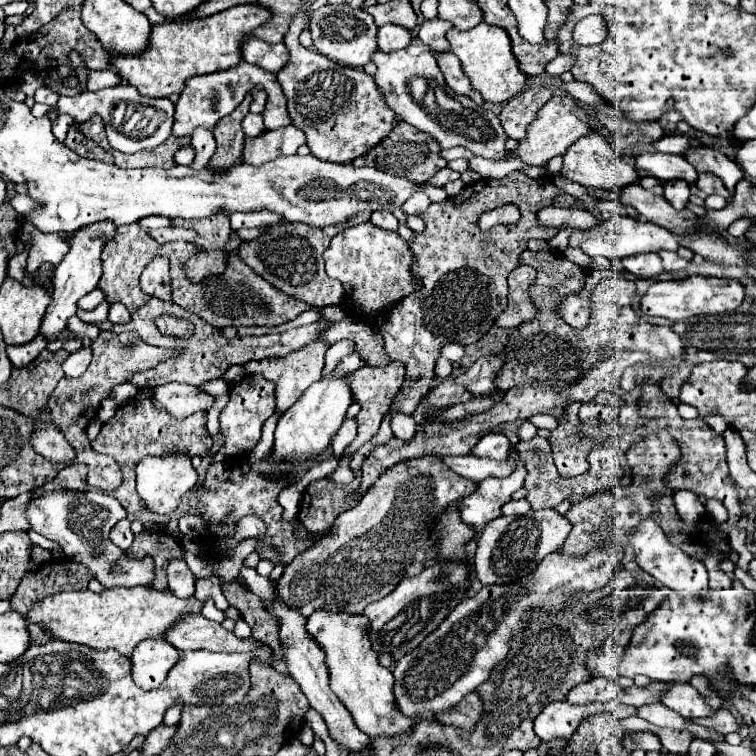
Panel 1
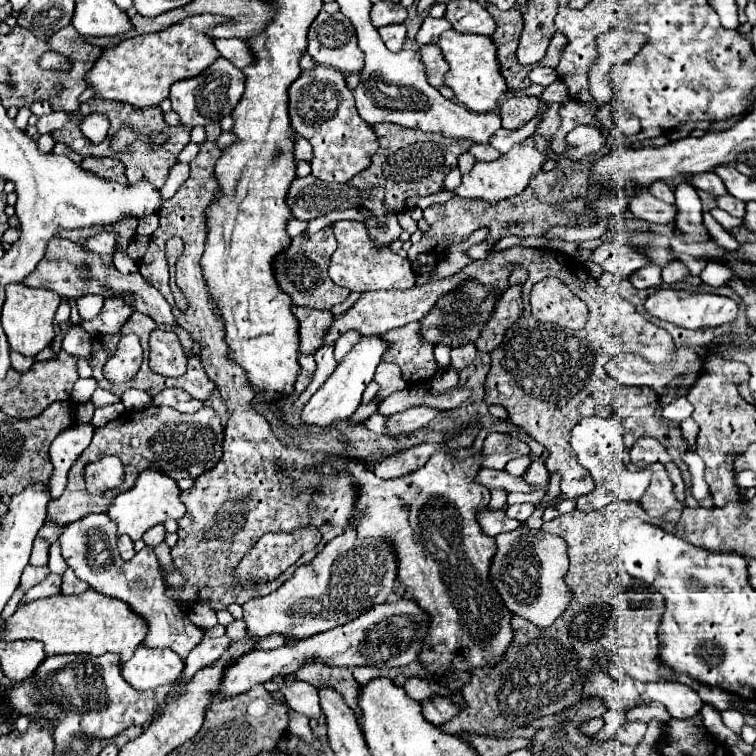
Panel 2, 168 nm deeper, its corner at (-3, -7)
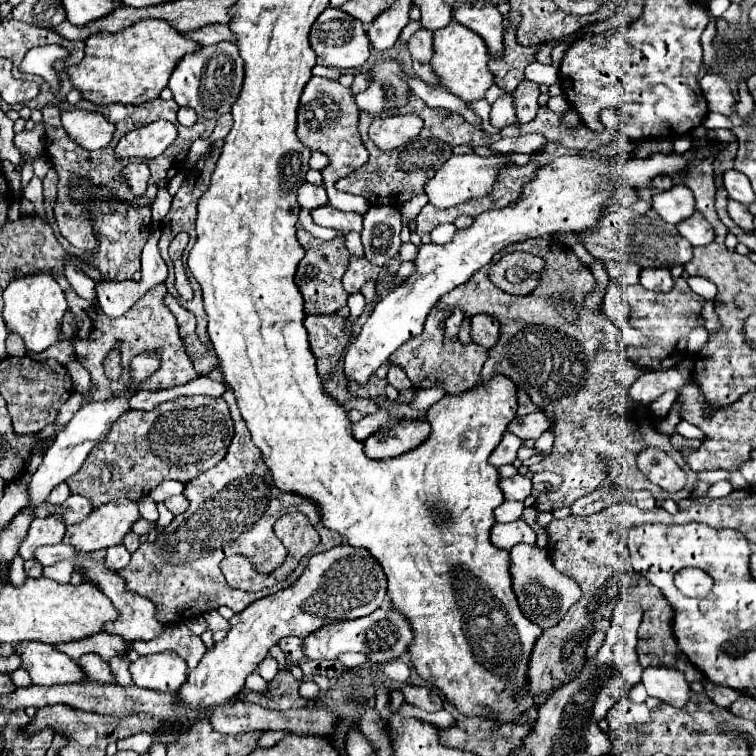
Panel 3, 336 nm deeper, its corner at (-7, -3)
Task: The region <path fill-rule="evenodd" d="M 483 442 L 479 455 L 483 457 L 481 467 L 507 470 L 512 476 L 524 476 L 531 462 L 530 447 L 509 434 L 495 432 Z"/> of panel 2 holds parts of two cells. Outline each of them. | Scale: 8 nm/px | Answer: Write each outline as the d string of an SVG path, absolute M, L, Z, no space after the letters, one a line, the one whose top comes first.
M495 432L484 440L479 454L483 457L481 467L484 468L503 470L512 459L530 453L530 447L525 442L509 434Z
M531 453L522 455L522 457L514 458L505 465L505 470L512 474L512 476L524 476L529 470L531 462Z

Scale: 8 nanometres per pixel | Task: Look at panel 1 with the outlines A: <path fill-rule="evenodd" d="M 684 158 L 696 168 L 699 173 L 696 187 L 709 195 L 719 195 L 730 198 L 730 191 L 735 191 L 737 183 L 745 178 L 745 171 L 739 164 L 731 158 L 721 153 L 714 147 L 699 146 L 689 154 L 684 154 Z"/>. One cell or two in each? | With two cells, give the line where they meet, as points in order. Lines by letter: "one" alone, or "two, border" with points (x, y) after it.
A: two, border (699, 174), (702, 172), (713, 173), (727, 189)

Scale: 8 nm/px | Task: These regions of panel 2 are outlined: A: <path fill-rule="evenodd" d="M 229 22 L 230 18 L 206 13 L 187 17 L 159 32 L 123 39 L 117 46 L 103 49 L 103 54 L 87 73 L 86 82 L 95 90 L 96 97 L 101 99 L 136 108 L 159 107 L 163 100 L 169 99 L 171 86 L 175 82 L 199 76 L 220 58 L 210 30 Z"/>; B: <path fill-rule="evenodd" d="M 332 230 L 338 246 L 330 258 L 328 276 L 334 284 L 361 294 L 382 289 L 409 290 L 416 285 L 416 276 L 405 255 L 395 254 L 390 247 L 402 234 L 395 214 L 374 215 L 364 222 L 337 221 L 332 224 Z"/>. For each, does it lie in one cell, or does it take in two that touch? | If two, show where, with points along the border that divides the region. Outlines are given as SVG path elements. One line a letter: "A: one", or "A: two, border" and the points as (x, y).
A: one
B: two, border (364, 222), (368, 235), (377, 247), (389, 246)

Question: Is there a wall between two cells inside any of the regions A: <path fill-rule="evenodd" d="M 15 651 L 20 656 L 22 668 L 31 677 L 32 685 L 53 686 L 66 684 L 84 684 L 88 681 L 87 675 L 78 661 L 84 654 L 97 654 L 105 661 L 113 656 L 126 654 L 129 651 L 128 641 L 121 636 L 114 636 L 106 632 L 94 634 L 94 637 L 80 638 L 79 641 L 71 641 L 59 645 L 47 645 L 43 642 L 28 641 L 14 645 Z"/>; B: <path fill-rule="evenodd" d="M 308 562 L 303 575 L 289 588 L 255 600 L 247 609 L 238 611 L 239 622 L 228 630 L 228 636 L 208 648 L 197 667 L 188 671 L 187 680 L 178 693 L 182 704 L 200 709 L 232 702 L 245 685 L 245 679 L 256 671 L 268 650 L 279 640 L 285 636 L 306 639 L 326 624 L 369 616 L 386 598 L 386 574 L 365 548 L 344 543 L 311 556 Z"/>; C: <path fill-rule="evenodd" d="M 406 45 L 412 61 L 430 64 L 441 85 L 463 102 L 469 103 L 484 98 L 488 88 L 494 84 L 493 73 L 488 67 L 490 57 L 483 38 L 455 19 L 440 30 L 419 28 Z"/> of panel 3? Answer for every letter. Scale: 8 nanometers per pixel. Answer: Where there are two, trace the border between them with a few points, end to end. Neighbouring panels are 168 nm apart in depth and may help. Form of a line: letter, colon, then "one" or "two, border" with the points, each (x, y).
A: two, border (54, 647), (66, 653), (77, 661)
B: one
C: two, border (433, 31), (432, 51), (428, 63)

